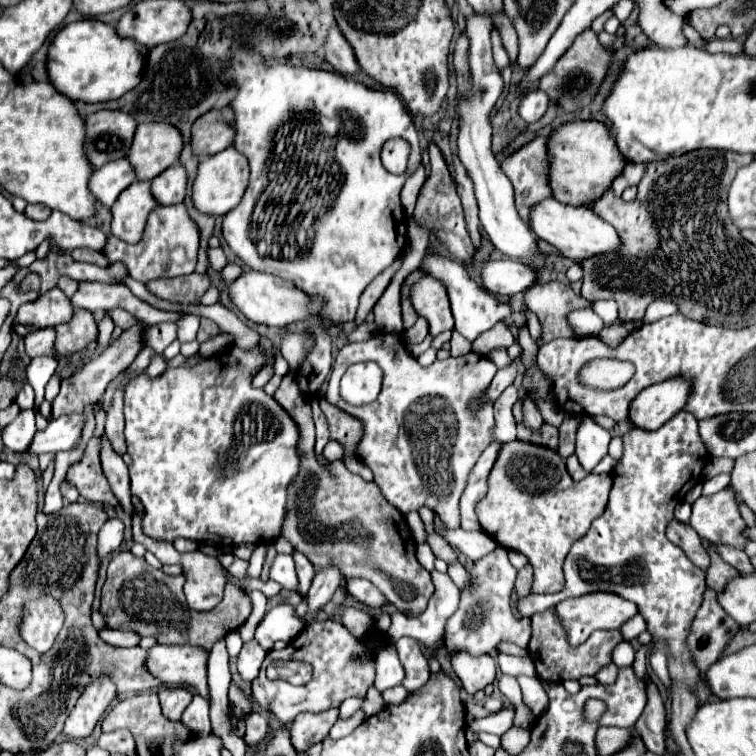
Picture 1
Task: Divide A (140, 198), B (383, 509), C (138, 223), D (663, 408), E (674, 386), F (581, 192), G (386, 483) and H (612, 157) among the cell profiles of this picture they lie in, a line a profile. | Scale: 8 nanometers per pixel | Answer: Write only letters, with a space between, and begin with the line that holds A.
A C
B
D E
F H
G

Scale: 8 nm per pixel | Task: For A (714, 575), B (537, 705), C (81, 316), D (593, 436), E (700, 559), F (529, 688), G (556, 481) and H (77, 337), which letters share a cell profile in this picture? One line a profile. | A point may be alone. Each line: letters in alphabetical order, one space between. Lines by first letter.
A
B F
C H
D
E
G

